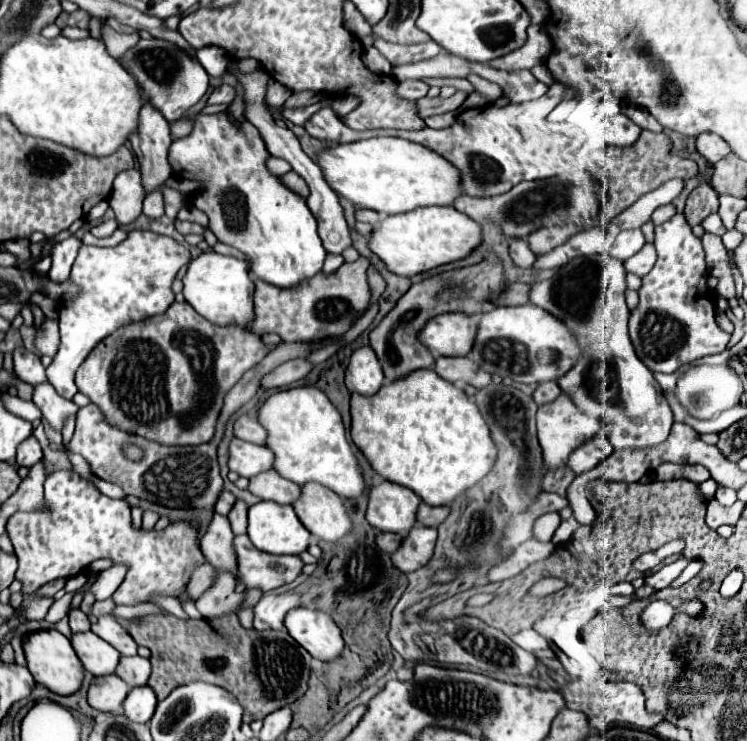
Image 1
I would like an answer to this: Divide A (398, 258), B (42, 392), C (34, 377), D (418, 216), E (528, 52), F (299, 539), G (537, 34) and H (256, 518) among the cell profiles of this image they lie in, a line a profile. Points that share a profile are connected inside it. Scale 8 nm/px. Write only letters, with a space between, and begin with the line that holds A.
A D
B
C
E G
F H

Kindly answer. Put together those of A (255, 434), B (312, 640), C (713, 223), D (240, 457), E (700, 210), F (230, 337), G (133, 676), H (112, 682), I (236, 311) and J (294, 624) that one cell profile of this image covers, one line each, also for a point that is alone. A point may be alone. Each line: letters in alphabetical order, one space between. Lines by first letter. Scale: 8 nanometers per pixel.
A
B J
C
D
E
F
G
H
I

